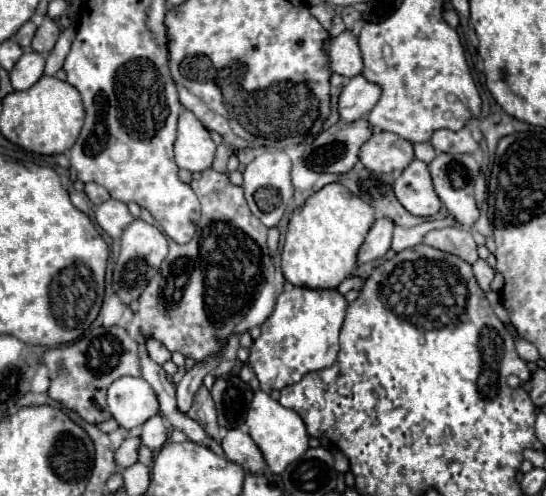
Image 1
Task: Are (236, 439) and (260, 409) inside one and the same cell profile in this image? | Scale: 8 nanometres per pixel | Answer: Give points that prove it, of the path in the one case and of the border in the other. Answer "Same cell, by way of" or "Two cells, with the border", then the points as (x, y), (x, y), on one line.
Two cells, with the border (244, 428), (263, 453), (267, 468)

